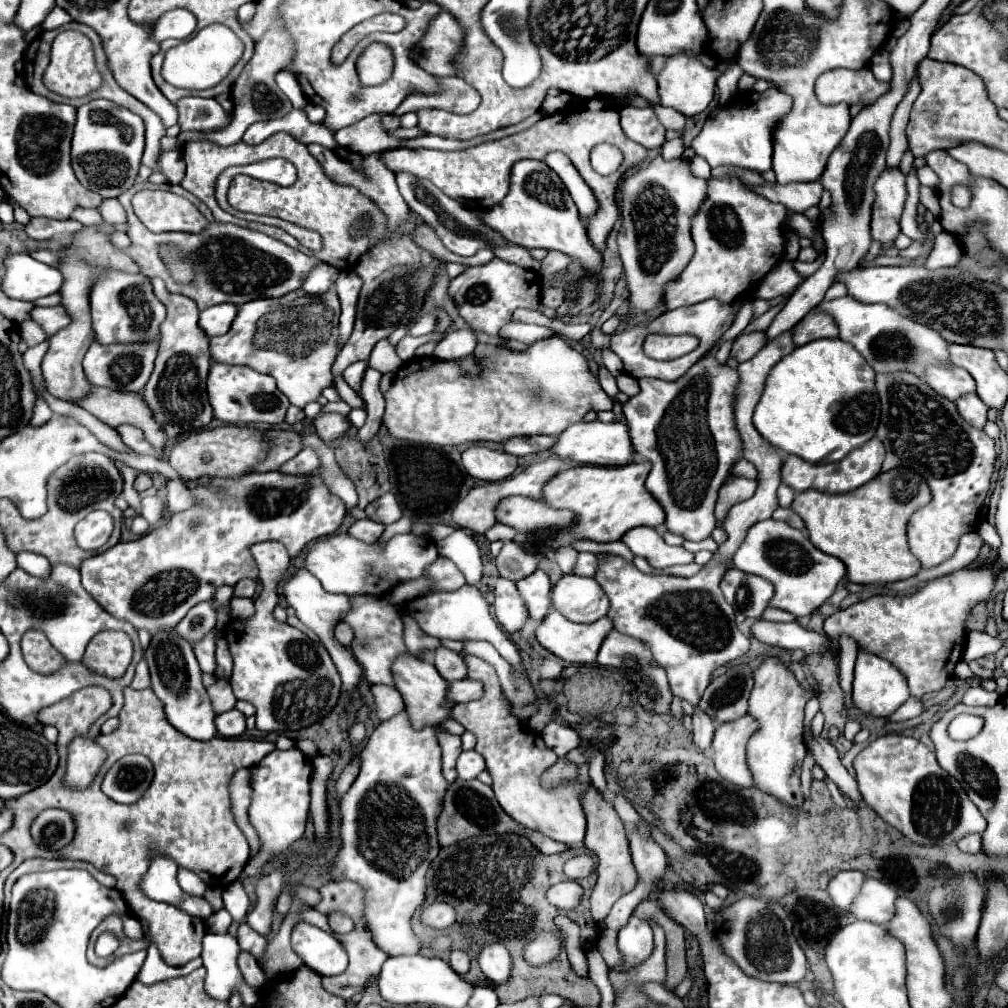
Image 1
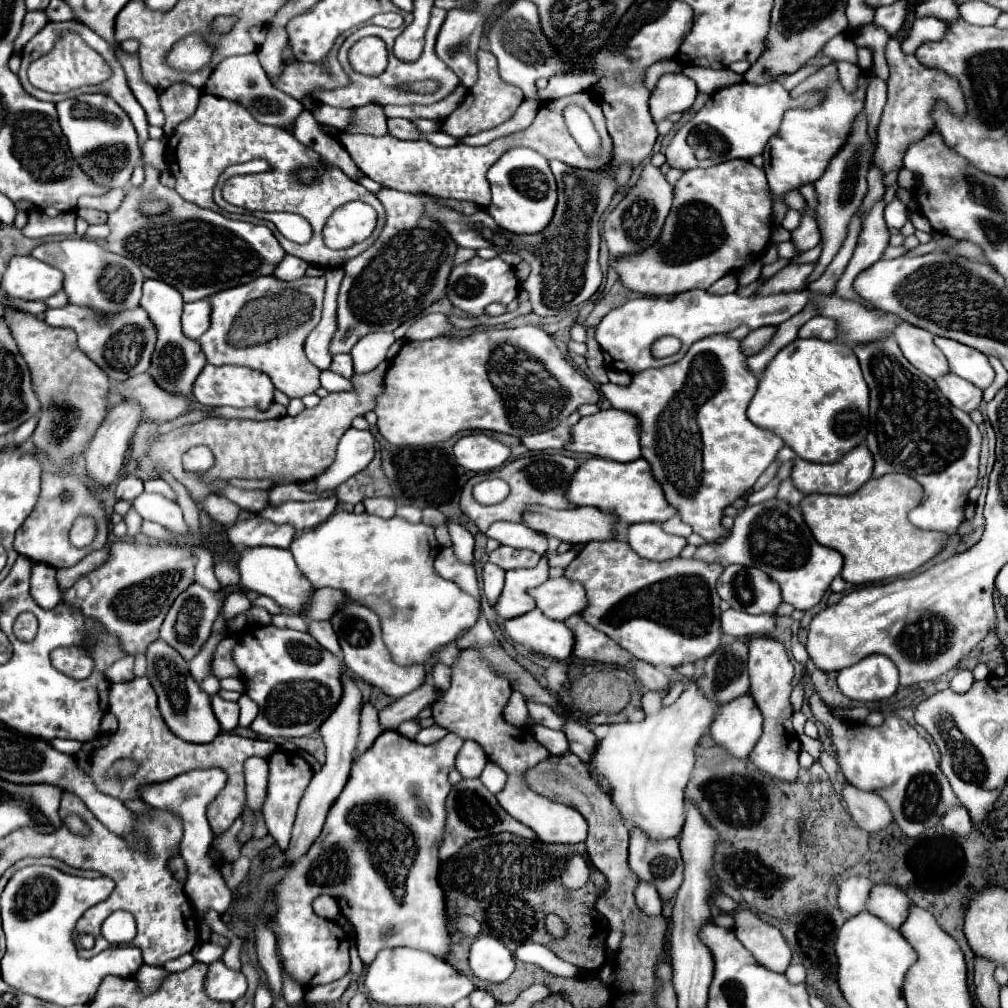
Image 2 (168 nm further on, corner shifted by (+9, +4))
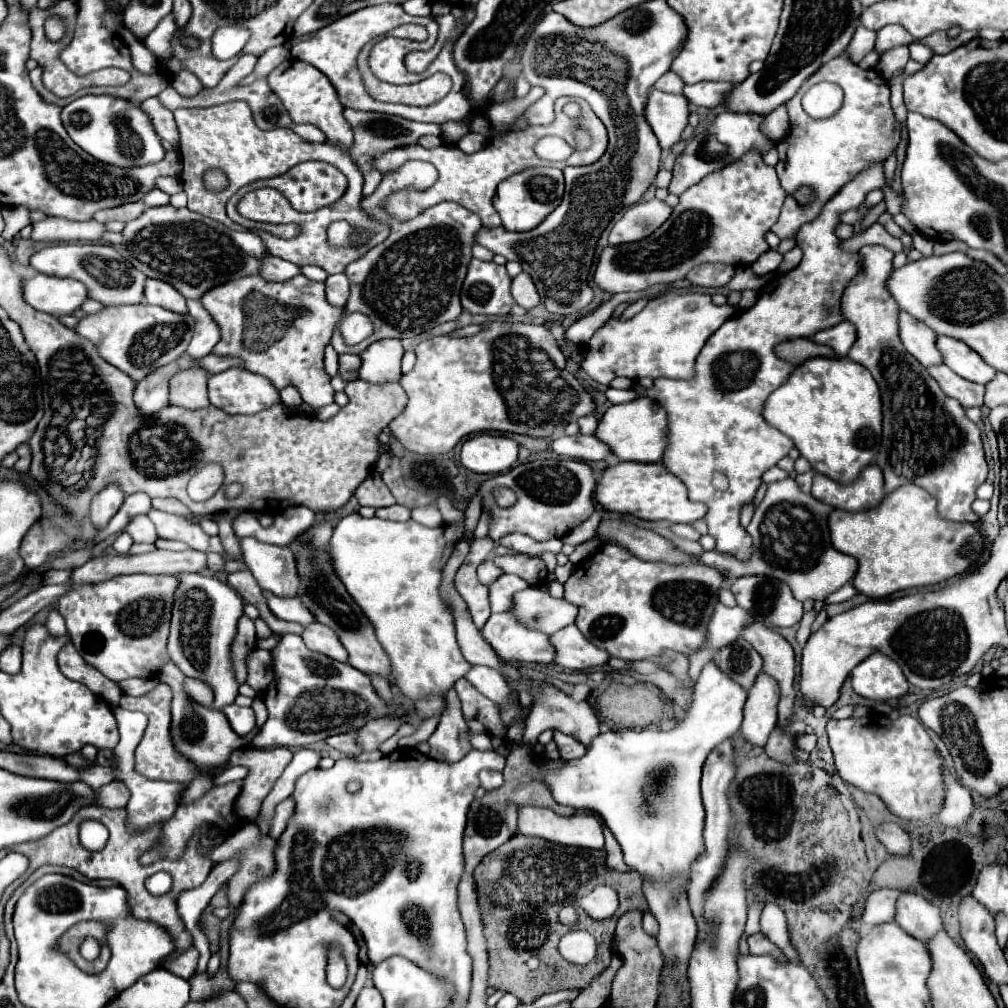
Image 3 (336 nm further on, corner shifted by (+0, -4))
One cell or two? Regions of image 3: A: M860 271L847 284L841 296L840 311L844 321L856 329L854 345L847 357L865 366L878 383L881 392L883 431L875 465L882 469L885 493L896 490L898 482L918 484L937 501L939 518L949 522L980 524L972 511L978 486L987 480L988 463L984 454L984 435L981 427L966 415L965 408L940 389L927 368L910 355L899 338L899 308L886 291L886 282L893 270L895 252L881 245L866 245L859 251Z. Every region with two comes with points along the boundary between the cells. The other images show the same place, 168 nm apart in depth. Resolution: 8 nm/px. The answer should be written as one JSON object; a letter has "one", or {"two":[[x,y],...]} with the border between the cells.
{"A":"one"}

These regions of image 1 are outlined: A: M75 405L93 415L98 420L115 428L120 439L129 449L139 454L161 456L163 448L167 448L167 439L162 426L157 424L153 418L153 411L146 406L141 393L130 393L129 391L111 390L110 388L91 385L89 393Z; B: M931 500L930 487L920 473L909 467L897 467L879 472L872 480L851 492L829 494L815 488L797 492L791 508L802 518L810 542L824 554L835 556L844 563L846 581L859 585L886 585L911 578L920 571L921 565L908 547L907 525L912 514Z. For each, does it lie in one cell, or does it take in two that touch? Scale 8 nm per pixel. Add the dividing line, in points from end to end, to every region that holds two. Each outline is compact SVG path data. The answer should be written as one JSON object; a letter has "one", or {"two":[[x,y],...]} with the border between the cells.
{"A":{"two":[[116,428],[118,425],[125,423],[135,425],[152,446],[156,455]]},"B":"one"}

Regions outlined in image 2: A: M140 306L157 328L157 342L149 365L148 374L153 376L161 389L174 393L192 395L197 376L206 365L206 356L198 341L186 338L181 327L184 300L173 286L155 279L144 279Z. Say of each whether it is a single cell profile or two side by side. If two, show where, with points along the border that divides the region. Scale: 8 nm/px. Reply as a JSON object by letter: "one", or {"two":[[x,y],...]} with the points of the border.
{"A":"one"}

